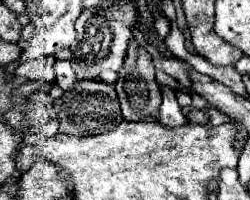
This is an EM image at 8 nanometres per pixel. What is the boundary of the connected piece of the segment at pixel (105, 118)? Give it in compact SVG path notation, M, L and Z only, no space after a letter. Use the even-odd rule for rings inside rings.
M78 81L72 91L64 91L64 95L54 101L54 109L60 123L58 131L68 135L100 135L116 129L124 121L114 87L102 81Z

